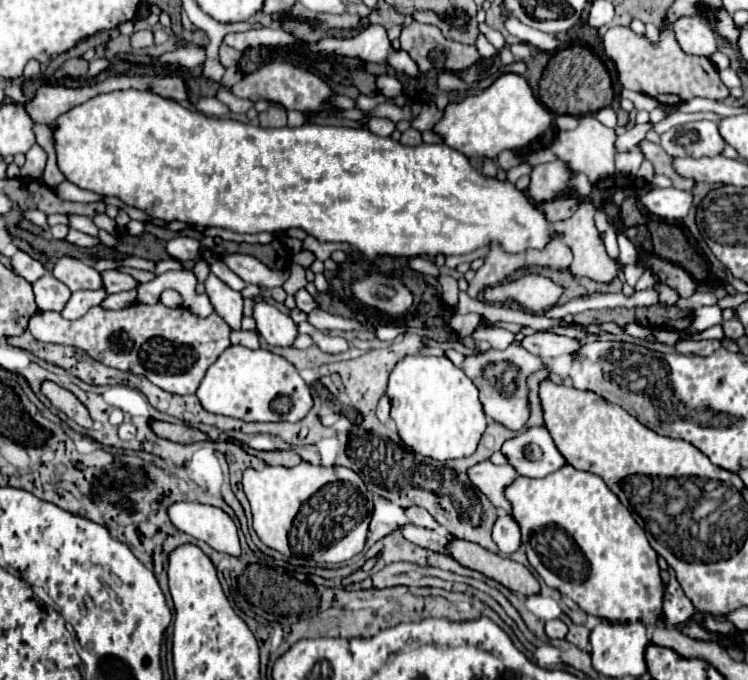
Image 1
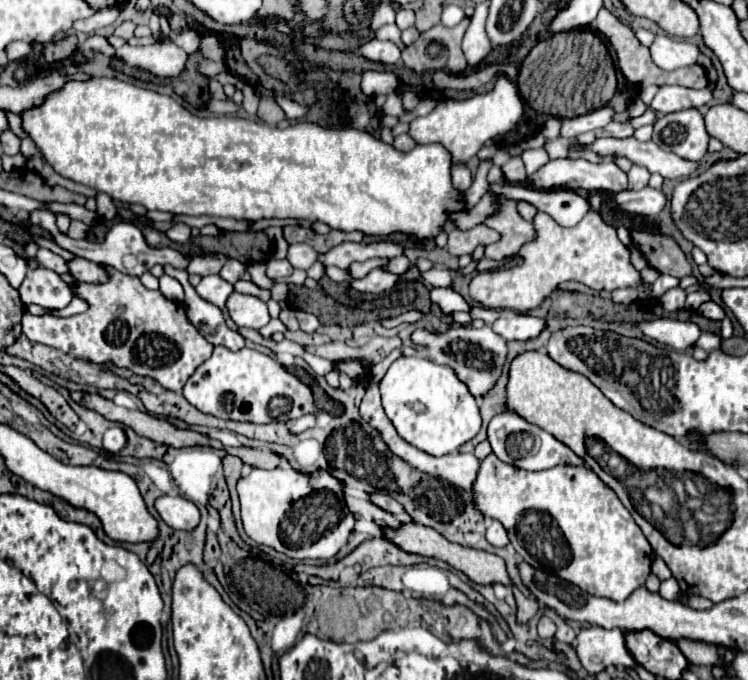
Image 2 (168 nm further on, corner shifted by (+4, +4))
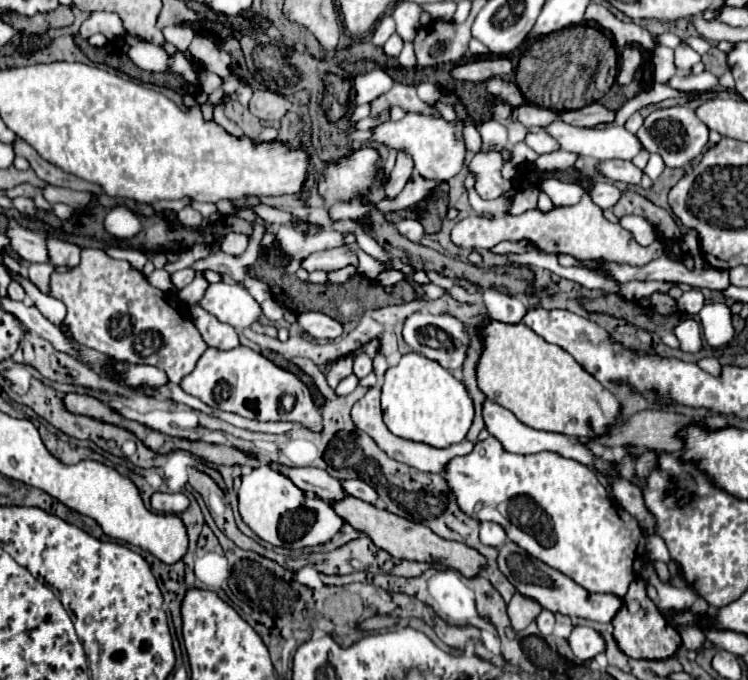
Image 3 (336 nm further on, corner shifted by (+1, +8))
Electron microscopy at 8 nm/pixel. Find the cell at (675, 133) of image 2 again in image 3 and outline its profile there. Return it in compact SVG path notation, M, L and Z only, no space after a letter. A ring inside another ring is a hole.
M673 106L651 112L635 136L641 140L647 152L661 154L669 168L681 168L691 164L705 150L709 128L695 116L695 110L691 110L689 106Z

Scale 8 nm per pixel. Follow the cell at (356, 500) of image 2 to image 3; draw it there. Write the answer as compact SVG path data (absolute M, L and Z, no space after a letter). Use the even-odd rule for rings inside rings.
M285 468L283 474L287 474L301 490L309 494L317 494L319 498L327 502L341 502L347 492L343 492L343 486L337 478L327 474L319 468Z

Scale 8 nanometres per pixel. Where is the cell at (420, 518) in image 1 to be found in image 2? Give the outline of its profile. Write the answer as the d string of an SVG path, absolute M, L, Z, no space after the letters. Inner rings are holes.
M372 492L372 494L370 494L370 500L372 500L378 508L390 512L390 514L392 514L394 518L398 518L398 520L410 520L410 516L404 512L404 508L400 508L400 504L398 504L392 496L382 494L382 492Z

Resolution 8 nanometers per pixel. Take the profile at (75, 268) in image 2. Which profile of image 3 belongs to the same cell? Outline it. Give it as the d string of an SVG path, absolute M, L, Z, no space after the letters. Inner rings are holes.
M49 238L49 258L55 266L75 268L79 266L79 246L61 242L57 238Z

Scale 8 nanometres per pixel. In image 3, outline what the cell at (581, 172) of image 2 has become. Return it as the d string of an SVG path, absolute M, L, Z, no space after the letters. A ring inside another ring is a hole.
M601 160L595 164L595 170L601 176L613 182L621 182L625 186L639 184L641 180L641 170L633 162L625 162L625 160Z

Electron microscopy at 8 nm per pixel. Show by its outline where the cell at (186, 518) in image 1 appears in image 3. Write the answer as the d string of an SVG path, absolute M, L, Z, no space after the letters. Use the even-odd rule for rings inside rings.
M157 492L151 496L151 506L157 512L165 514L183 514L189 510L189 498L181 492L169 494L169 492Z

